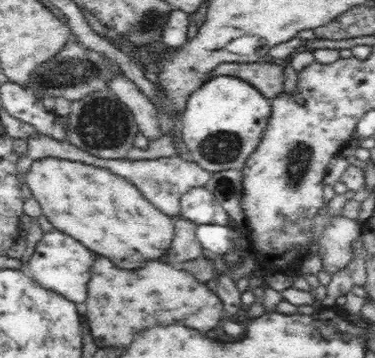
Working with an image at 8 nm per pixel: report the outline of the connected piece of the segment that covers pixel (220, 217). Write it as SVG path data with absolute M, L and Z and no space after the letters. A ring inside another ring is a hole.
M196 186L187 189L180 198L181 219L190 220L196 225L212 224L226 225L230 218L224 212L222 205L206 186Z

